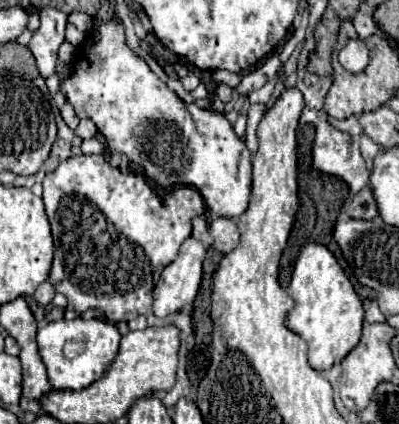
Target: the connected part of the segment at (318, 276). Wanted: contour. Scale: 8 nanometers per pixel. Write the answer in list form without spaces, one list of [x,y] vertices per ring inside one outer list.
[[[307,243],[293,267],[289,295],[295,299],[293,311],[287,315],[287,327],[299,333],[309,345],[309,365],[317,371],[341,363],[345,355],[359,343],[363,325],[363,303],[353,289],[353,283],[333,257],[333,253],[319,243]]]

